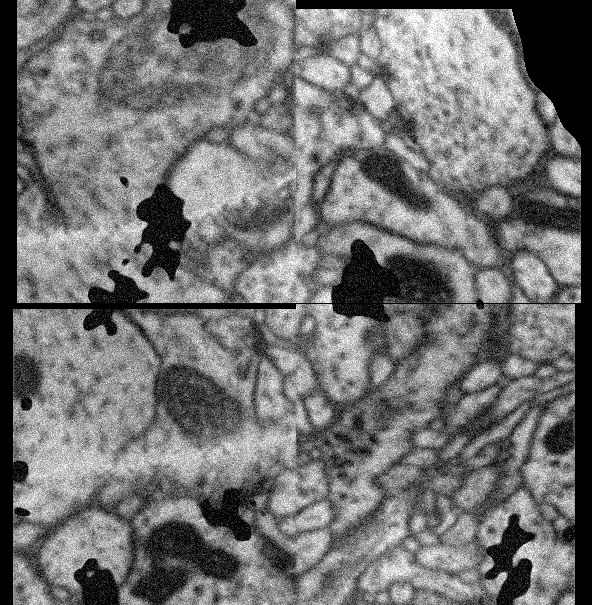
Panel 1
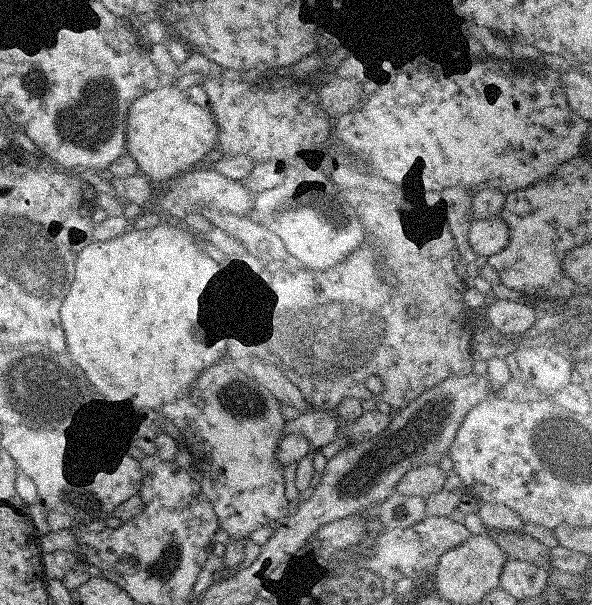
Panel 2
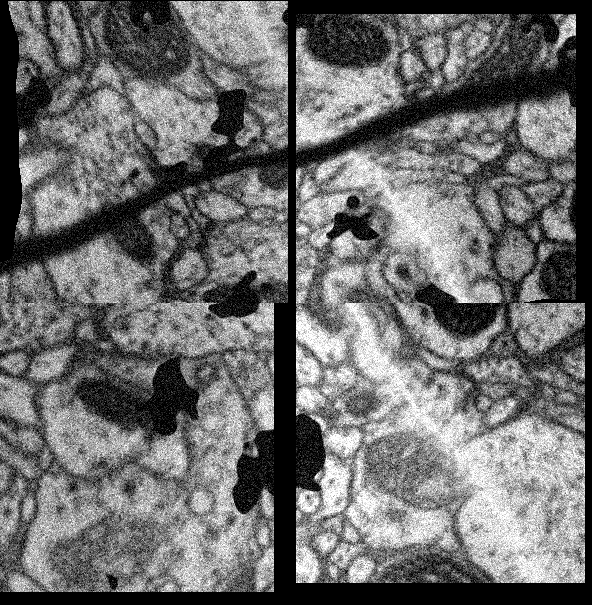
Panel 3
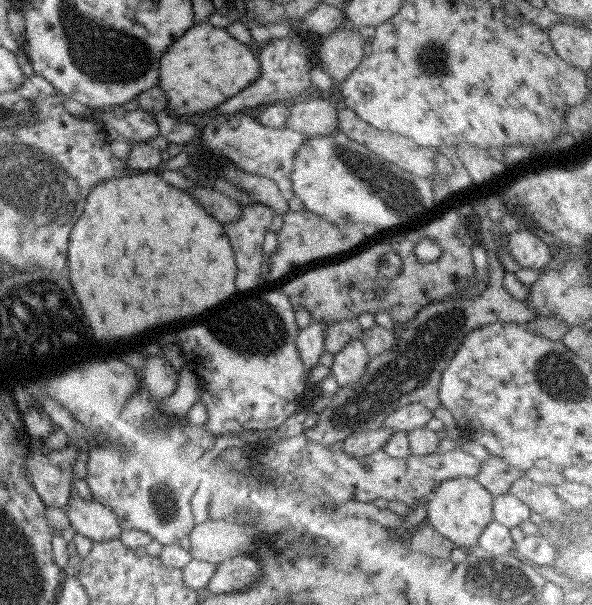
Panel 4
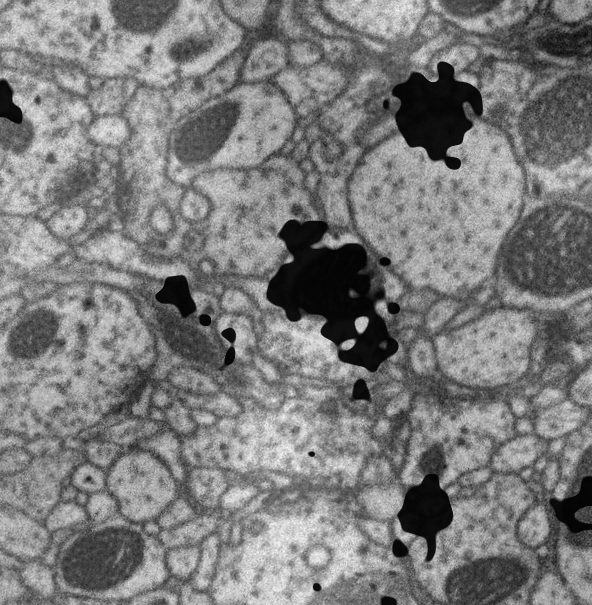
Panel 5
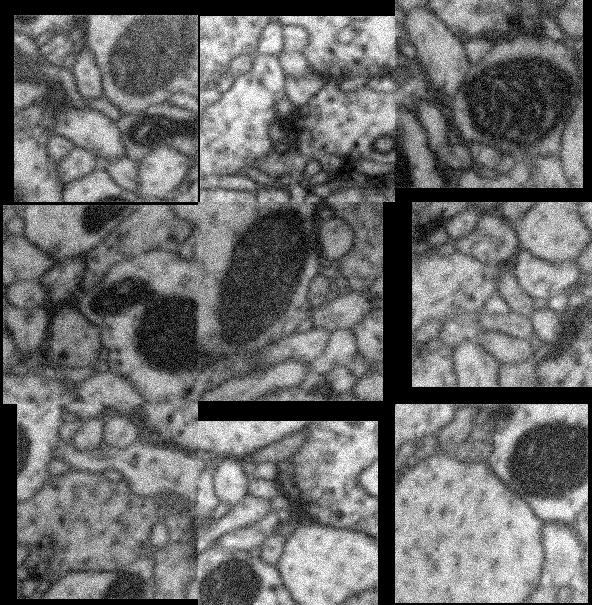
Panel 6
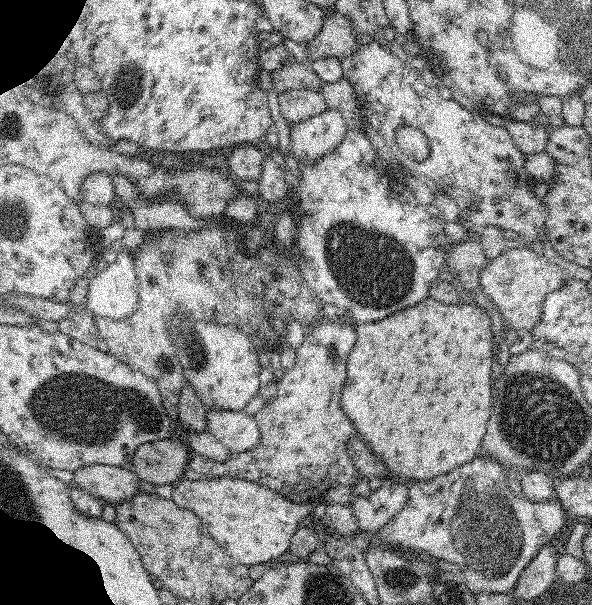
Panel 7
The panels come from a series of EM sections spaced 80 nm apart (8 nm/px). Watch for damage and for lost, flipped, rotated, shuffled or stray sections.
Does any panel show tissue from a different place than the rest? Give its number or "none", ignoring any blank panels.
none

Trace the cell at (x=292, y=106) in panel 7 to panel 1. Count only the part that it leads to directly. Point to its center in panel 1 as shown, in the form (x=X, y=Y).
(x=307, y=547)

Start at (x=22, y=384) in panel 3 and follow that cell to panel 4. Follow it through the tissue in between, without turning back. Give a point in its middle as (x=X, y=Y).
(x=271, y=153)

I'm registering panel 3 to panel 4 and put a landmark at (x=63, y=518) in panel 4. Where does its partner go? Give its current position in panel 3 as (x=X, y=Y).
(x=179, y=200)

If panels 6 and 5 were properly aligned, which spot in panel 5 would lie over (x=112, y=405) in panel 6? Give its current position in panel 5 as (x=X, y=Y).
(x=201, y=330)

